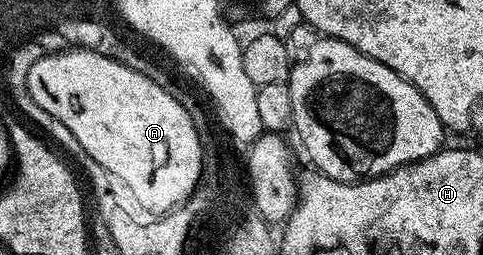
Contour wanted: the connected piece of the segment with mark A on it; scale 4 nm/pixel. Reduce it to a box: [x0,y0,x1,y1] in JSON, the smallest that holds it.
[26,49,201,213]

